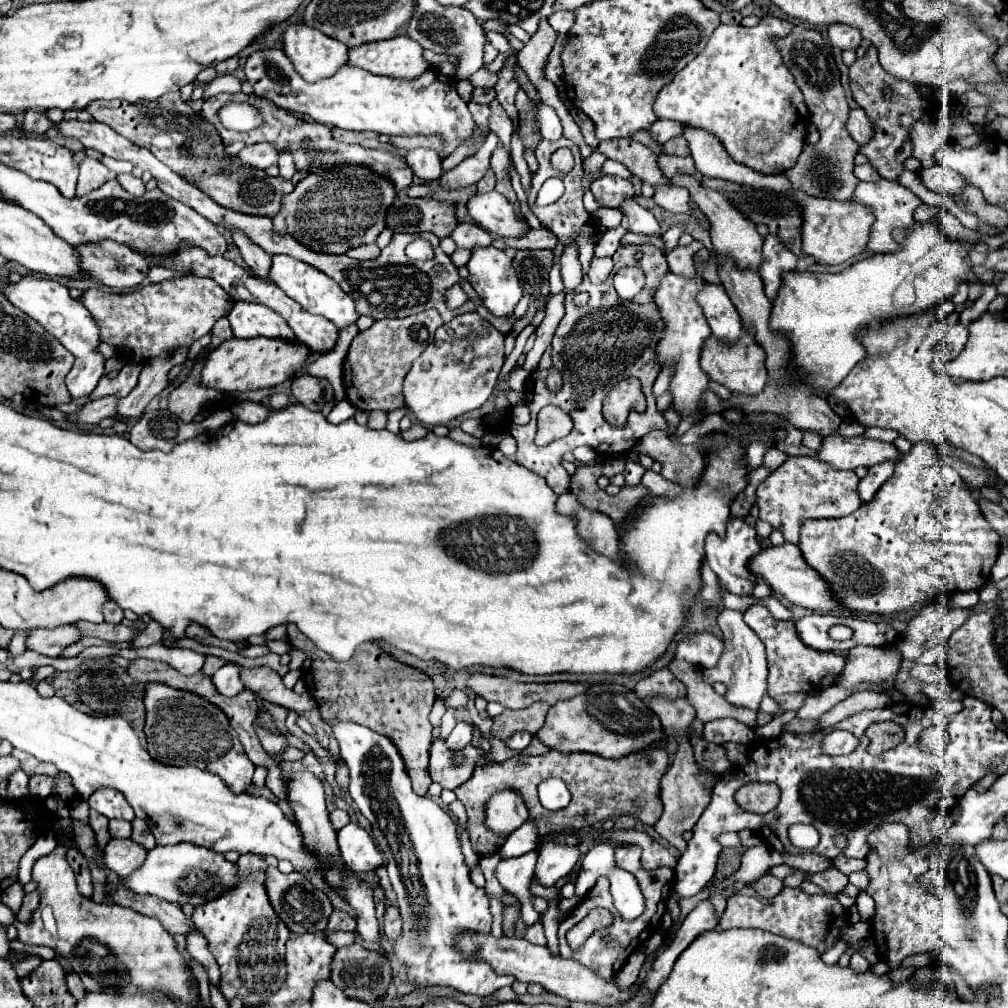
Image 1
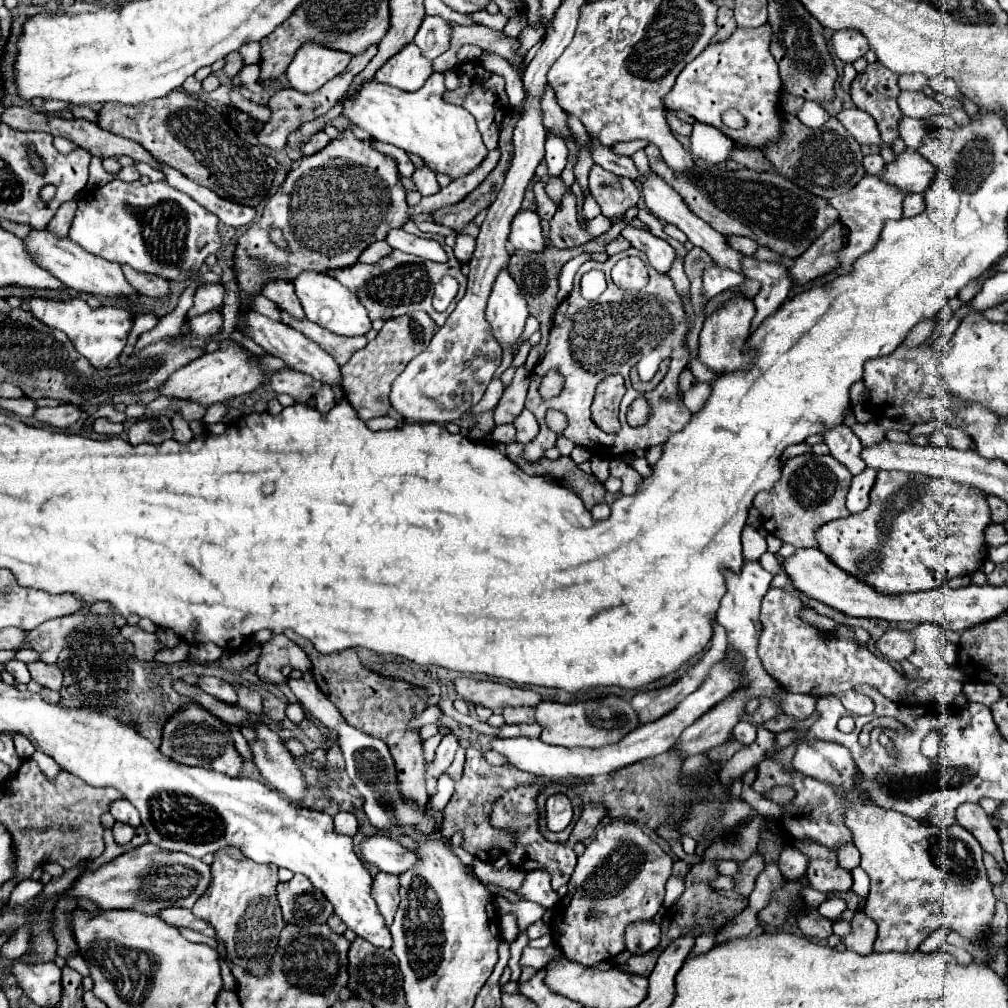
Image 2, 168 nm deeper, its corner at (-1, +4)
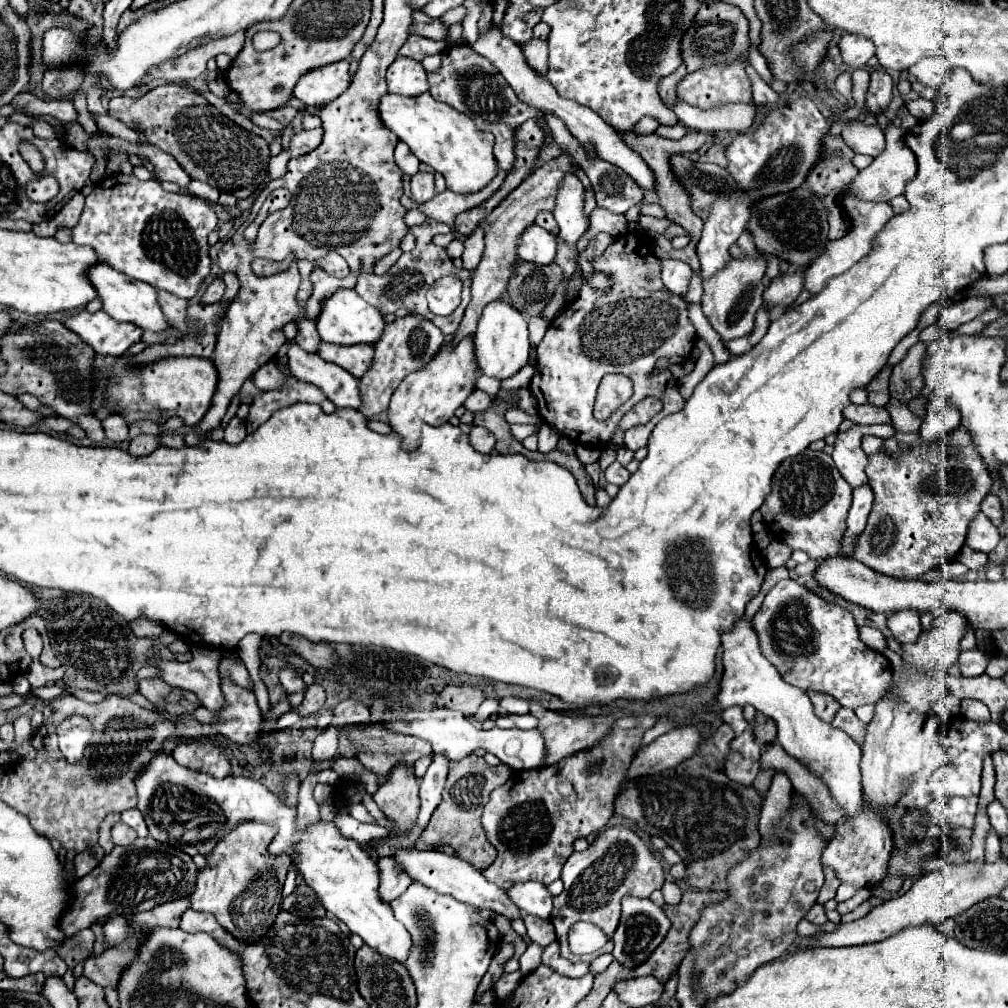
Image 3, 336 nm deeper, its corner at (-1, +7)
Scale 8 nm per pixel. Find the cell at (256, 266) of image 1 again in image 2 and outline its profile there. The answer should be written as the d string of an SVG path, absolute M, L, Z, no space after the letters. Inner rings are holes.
M280 278L266 280L264 286L262 286L262 294L266 298L270 298L272 302L276 302L278 306L282 306L284 310L288 310L292 316L304 318L304 312L302 312L302 306L300 306L300 302L294 294L292 282L286 282L286 280L280 280Z

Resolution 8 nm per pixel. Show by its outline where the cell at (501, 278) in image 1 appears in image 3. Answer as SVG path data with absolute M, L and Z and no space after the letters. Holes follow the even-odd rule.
M498 301L490 303L478 323L478 331L474 335L474 345L476 345L476 357L478 357L478 367L484 375L494 377L498 381L504 381L512 375L516 375L526 363L528 363L528 319L520 311L516 311L512 305Z

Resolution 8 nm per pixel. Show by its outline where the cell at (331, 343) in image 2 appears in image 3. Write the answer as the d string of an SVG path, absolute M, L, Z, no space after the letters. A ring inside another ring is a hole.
M322 343L318 355L324 361L340 365L356 379L360 379L372 367L372 361L374 361L372 347L330 347L330 343Z

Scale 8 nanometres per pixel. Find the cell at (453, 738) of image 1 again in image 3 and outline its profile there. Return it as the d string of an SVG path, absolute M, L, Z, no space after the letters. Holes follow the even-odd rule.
M434 755L426 775L420 779L420 813L416 821L420 829L426 829L434 809L442 799L446 775L448 775L448 759L442 759L442 755Z

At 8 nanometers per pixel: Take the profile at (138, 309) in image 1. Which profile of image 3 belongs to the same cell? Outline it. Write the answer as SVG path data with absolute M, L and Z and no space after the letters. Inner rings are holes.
M214 279L214 281L208 285L208 289L206 289L204 297L202 297L202 303L206 303L206 305L218 303L218 301L222 299L222 295L224 295L224 289L226 289L224 281L222 281L222 279Z

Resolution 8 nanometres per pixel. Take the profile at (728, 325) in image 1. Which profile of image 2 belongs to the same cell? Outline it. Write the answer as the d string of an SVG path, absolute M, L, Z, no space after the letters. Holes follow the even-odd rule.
M712 266L704 270L704 282L702 282L702 298L712 300L720 292L742 284L742 274L734 274L732 270L722 270L720 266Z

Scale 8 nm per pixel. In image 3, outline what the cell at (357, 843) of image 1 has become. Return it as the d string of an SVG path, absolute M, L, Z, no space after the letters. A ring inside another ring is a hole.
M410 847L410 849L398 849L394 853L394 859L402 865L402 869L410 877L414 877L414 881L420 881L422 885L432 887L438 893L452 895L454 899L468 903L468 905L474 905L478 909L490 909L492 913L502 915L508 921L522 919L520 909L510 901L506 891L494 887L494 883L486 883L484 875L476 867L470 867L470 863L466 863L466 861L454 857L454 855L446 855L446 853L440 853L440 851L416 851L414 847Z

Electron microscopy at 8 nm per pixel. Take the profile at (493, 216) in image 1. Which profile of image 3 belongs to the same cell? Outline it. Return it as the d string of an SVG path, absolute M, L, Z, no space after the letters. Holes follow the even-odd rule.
M534 225L522 233L518 239L518 257L536 265L550 265L556 257L556 237L546 229Z

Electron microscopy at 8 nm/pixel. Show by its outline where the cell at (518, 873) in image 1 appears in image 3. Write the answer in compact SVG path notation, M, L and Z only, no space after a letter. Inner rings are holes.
M516 971L516 973L512 973L510 977L500 977L500 979L494 983L494 991L496 991L496 997L498 997L500 1005L512 995L512 991L518 987L520 981L522 981L522 973Z

